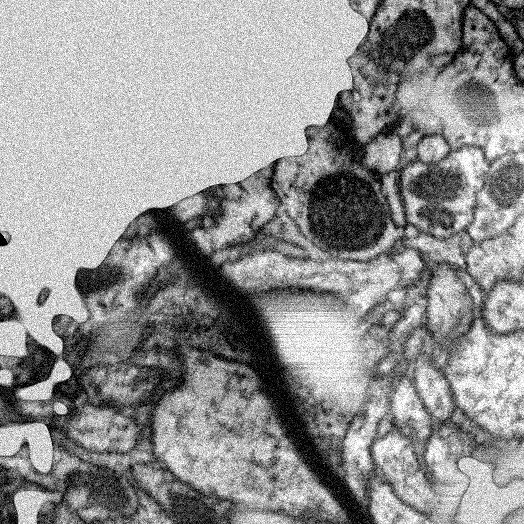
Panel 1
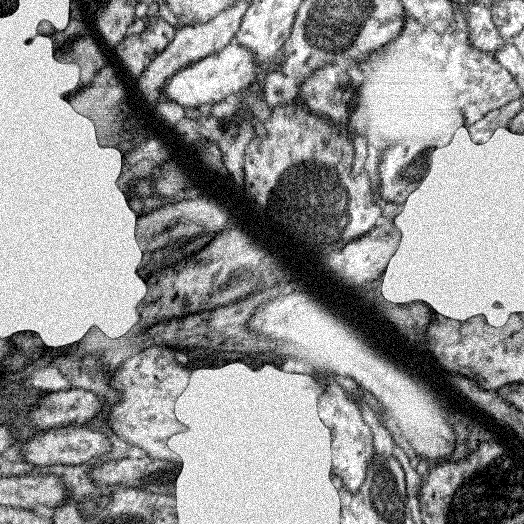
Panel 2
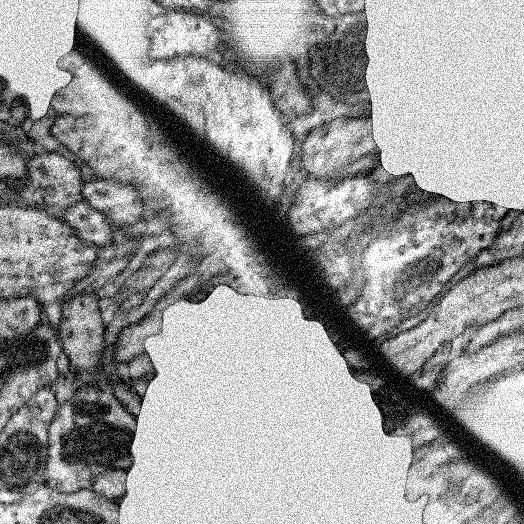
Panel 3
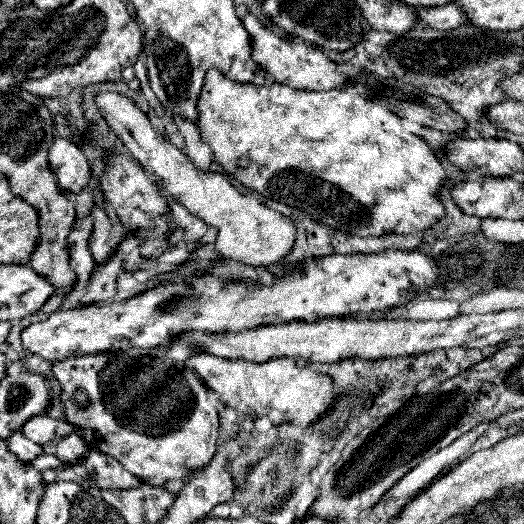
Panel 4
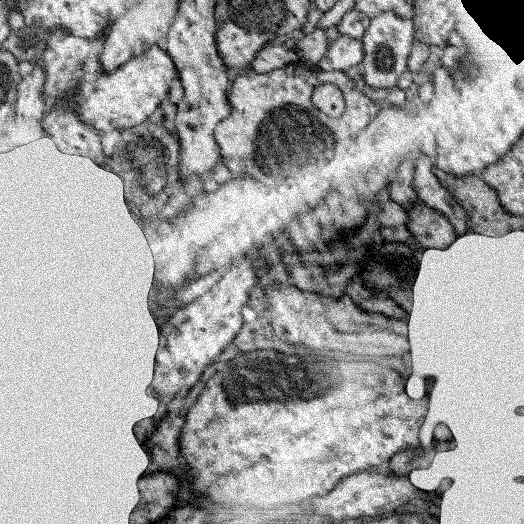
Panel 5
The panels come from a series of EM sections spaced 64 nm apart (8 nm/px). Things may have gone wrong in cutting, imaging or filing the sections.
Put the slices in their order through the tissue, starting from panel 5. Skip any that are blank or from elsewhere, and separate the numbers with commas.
5, 4, 2, 1, 3

